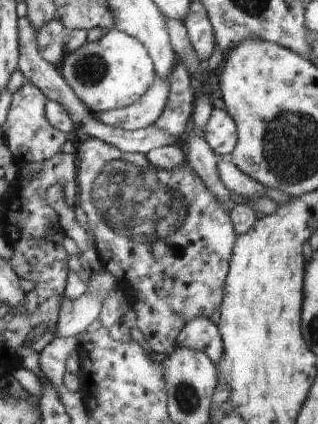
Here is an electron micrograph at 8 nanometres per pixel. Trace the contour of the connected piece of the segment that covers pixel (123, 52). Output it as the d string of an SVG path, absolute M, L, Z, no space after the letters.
M117 29L110 30L95 43L86 42L74 53L65 53L57 69L93 115L137 103L158 79L147 49L136 38Z

